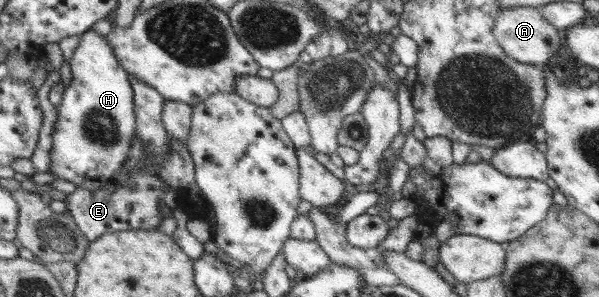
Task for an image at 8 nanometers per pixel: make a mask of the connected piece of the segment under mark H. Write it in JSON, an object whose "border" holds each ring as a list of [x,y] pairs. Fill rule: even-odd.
{"border":[[[92,30],[80,34],[80,44],[71,60],[72,81],[64,89],[62,103],[51,135],[50,173],[89,191],[99,190],[106,180],[114,180],[132,148],[137,132],[133,88],[128,74],[114,58],[113,48]]]}

